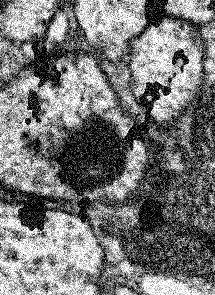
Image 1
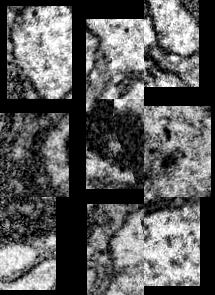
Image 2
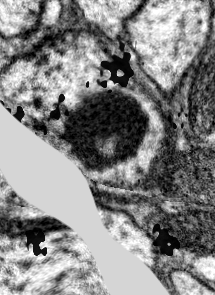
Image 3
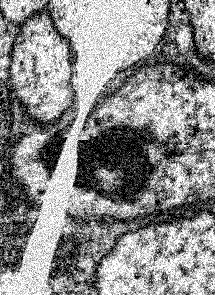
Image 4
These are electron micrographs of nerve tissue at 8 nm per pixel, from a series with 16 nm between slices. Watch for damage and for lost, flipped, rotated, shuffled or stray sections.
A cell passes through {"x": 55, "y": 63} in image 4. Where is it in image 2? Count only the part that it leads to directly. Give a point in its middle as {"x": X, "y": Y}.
{"x": 50, "y": 42}

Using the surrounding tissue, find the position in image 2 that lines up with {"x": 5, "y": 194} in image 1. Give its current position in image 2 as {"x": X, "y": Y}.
{"x": 180, "y": 197}

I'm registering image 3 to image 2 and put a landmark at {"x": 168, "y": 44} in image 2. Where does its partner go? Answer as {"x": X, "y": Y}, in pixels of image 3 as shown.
{"x": 24, "y": 27}

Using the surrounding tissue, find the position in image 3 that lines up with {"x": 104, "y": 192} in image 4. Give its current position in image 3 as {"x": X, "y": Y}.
{"x": 110, "y": 160}

